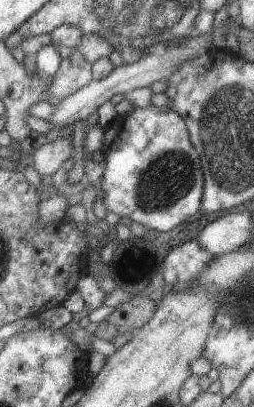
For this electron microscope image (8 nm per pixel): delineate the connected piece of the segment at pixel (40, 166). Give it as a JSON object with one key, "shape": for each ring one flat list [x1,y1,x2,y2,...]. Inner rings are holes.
{"shape":[[51,136,38,139,32,156,32,168,38,175,52,175,62,167,62,163,71,158,72,146,69,139]]}

